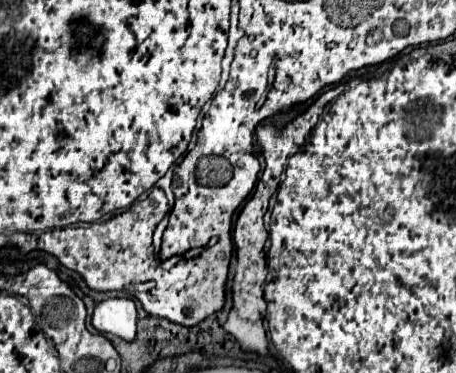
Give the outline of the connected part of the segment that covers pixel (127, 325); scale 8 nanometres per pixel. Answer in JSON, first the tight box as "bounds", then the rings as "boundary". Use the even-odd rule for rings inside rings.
{"bounds":[91,299,137,341],"boundary":[[[105,299],[97,303],[91,323],[101,333],[113,333],[125,341],[133,341],[137,331],[135,303],[131,299]]]}

